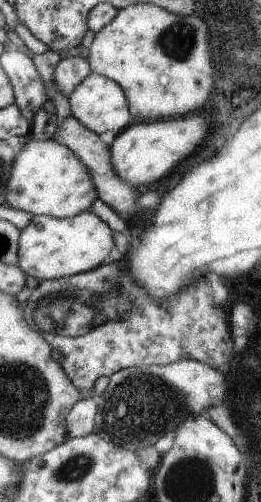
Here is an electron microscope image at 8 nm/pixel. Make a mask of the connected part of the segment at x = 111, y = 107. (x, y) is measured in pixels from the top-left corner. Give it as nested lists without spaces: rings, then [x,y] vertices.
[[[89,73],[87,78],[84,78],[67,98],[72,112],[71,116],[79,119],[84,127],[98,135],[102,132],[107,132],[107,130],[118,134],[131,124],[132,112],[129,112],[129,101],[125,90],[123,90],[118,81],[106,76]]]

